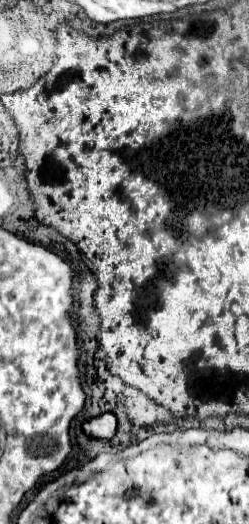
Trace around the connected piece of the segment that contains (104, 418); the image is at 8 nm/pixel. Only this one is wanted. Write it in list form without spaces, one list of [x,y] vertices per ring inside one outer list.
[[[101,414],[101,416],[85,422],[83,430],[87,436],[99,438],[99,440],[111,440],[117,430],[117,418],[115,418],[115,414]]]

